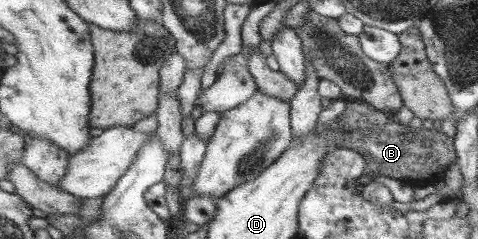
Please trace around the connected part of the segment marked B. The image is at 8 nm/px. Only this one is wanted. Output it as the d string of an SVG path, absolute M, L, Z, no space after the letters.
M348 99L345 111L338 117L343 139L337 142L337 146L359 152L370 168L368 174L373 172L373 176L384 175L412 185L422 185L422 182L432 185L437 180L443 180L447 164L457 162L454 137L433 128L414 129L402 125L396 118L380 112L364 100Z

